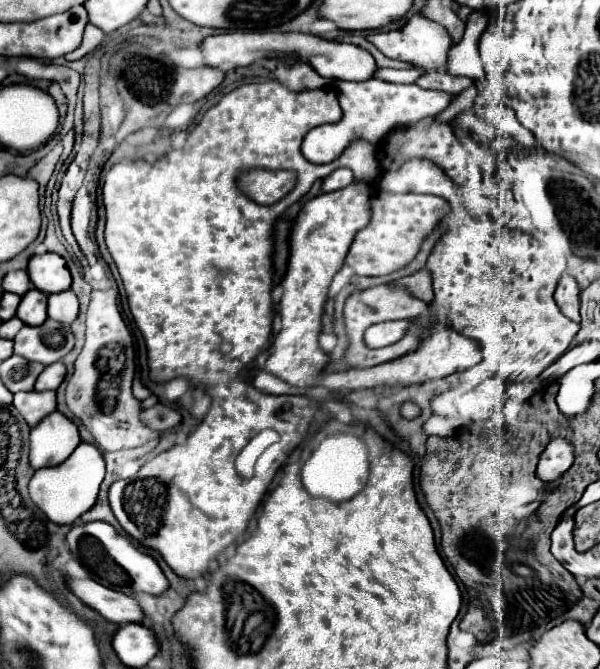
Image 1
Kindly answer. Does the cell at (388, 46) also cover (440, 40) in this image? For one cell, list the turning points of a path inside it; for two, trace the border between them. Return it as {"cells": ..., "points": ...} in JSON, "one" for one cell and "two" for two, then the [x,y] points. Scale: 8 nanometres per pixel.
{"cells":"one","points":[[399,48]]}

